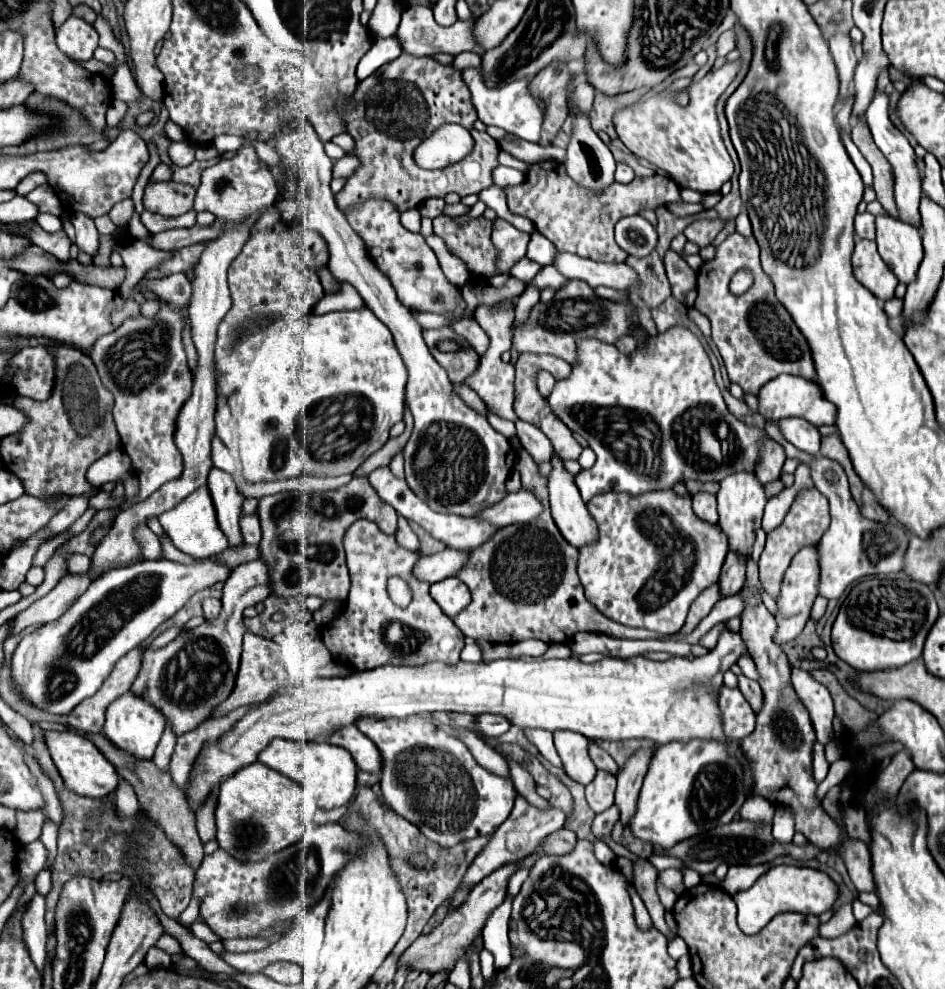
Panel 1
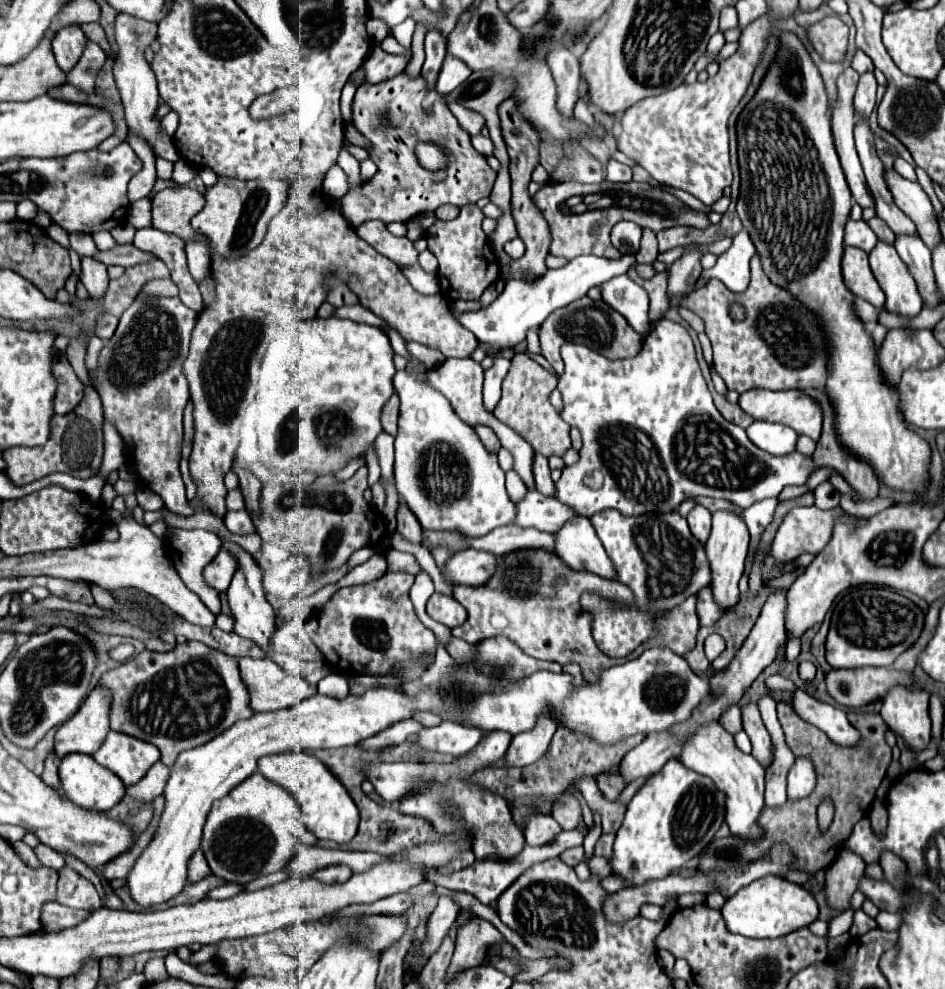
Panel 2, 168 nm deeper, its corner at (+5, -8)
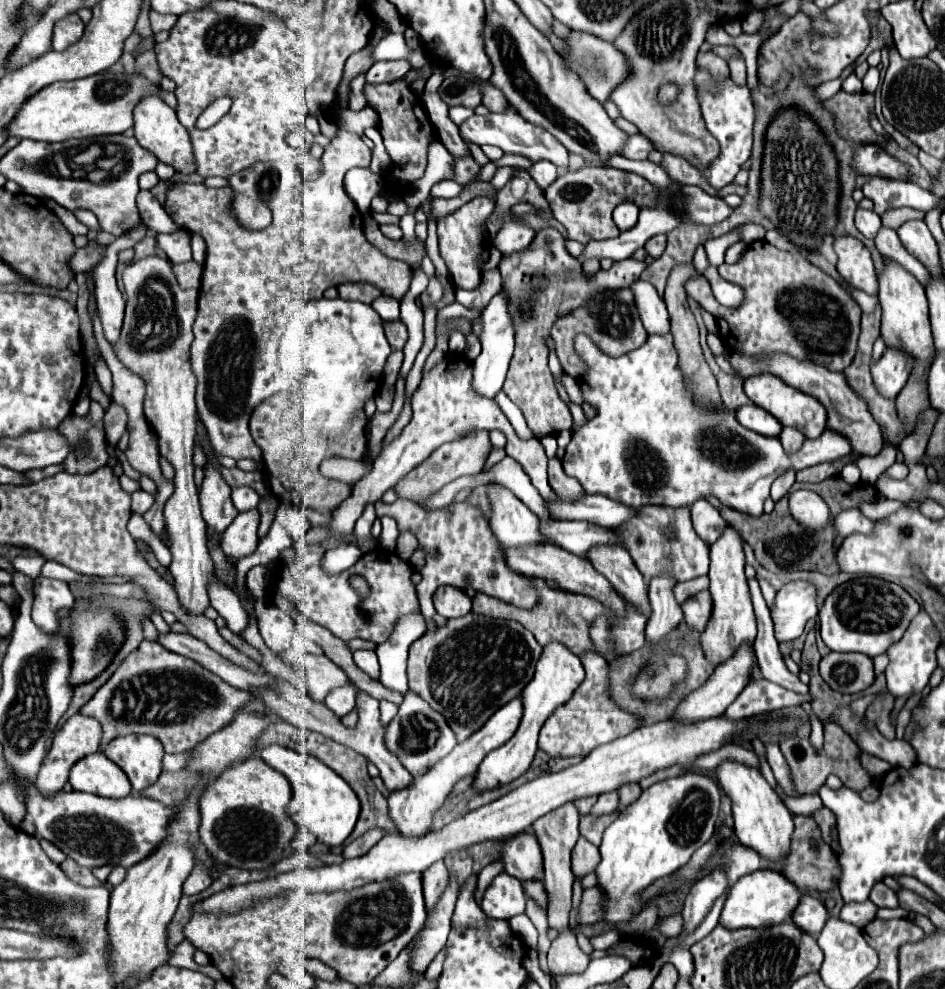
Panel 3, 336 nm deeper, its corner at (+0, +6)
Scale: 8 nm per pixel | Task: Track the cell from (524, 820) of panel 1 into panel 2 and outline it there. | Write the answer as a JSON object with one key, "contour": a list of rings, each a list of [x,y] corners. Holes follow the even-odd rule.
{"contour":[[[441,896],[437,908],[433,910],[431,918],[429,918],[429,928],[427,928],[427,938],[423,940],[421,946],[421,956],[429,958],[441,944],[441,940],[447,936],[447,930],[451,928],[451,924],[455,922],[455,918],[459,916],[459,906],[453,904],[451,898]]]}

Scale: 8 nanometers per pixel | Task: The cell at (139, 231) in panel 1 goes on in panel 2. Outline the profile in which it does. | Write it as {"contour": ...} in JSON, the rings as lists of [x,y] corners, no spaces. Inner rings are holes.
{"contour":[[[95,232],[95,234],[91,234],[91,238],[99,250],[109,250],[111,246],[116,246],[116,242],[109,232]]]}

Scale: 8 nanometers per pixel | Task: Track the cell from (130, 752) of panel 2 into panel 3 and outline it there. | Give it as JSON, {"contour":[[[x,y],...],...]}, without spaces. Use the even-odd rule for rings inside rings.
{"contour":[[[118,736],[104,754],[126,772],[136,792],[154,784],[162,772],[164,748],[154,736]]]}

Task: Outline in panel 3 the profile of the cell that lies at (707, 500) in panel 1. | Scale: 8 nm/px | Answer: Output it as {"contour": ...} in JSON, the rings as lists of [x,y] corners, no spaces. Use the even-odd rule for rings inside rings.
{"contour":[[[704,498],[696,500],[692,506],[690,506],[690,512],[692,512],[692,524],[694,524],[694,530],[696,534],[706,540],[708,544],[716,542],[720,532],[724,530],[726,522],[724,518],[720,516],[720,512]]]}

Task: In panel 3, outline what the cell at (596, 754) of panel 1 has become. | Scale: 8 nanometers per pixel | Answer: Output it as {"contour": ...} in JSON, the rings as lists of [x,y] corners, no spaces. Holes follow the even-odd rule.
{"contour":[[[628,782],[628,784],[622,784],[620,788],[618,788],[618,794],[620,794],[620,808],[624,808],[624,806],[628,806],[628,804],[632,804],[638,796],[640,796],[640,786],[636,784],[636,782]]]}

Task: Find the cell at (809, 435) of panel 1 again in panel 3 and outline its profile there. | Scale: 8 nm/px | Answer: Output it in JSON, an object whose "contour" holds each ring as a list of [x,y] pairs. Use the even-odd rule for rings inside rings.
{"contour":[[[754,404],[740,406],[736,410],[736,416],[738,416],[740,424],[744,424],[746,428],[750,428],[754,432],[760,432],[764,436],[780,436],[782,428],[784,428],[780,424],[780,420],[776,420],[770,412],[762,410],[760,406],[754,406]]]}

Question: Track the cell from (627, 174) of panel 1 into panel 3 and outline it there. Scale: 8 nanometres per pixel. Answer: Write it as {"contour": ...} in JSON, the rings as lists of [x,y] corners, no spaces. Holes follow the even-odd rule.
{"contour":[[[634,134],[634,136],[628,136],[620,154],[630,160],[646,160],[650,150],[652,150],[652,144],[642,134]]]}

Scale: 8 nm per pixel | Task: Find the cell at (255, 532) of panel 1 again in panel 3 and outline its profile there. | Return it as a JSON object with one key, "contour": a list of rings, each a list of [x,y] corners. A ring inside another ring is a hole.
{"contour":[[[242,486],[242,488],[234,488],[232,490],[232,502],[234,502],[238,512],[246,512],[246,510],[252,510],[252,508],[258,506],[260,496],[252,488]]]}

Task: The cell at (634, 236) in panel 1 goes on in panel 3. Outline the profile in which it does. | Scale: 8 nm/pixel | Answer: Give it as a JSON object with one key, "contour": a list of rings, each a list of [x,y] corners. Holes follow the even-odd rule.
{"contour":[[[622,202],[616,206],[614,210],[614,222],[620,230],[630,230],[636,226],[638,222],[638,208],[632,202]]]}

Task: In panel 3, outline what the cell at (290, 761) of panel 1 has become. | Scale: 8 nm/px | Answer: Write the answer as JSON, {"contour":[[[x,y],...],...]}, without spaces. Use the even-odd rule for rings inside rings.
{"contour":[[[270,744],[262,750],[260,750],[260,758],[264,754],[264,762],[270,764],[274,770],[282,772],[292,784],[294,798],[288,806],[288,814],[296,822],[296,826],[300,830],[306,828],[318,838],[318,842],[326,846],[342,844],[352,834],[360,816],[360,800],[356,792],[350,788],[350,784],[344,782],[342,776],[332,772],[332,768],[316,760],[314,756],[306,756],[298,750],[292,750],[280,744]]]}

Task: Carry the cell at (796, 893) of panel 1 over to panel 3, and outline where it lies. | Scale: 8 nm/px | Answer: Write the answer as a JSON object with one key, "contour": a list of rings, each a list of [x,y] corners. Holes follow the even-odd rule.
{"contour":[[[756,870],[748,876],[742,876],[730,890],[728,898],[720,916],[720,924],[724,928],[736,930],[736,928],[766,928],[780,922],[786,922],[792,918],[792,912],[800,904],[804,890],[796,884],[792,884],[784,874],[776,870]]]}

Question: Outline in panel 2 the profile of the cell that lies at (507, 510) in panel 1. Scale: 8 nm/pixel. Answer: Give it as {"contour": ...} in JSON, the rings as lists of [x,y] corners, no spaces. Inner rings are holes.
{"contour":[[[537,490],[527,492],[527,496],[517,504],[515,524],[523,528],[537,528],[545,532],[559,532],[567,522],[579,518],[571,506],[565,506],[557,498],[547,498]]]}

